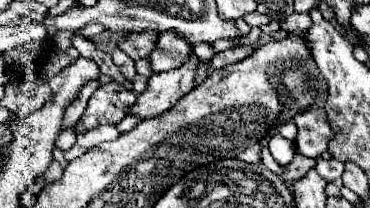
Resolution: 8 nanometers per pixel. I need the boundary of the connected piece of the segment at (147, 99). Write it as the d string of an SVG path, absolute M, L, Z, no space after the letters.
M191 54L191 60L177 70L153 74L145 92L137 96L137 102L131 106L129 114L147 120L171 110L185 94L193 90L193 66L197 66L195 54Z

